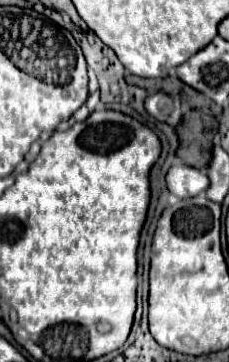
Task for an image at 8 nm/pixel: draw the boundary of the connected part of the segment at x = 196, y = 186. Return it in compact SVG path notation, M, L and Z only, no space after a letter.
M173 165L167 173L167 187L171 195L179 199L189 199L209 189L209 177L195 167Z

